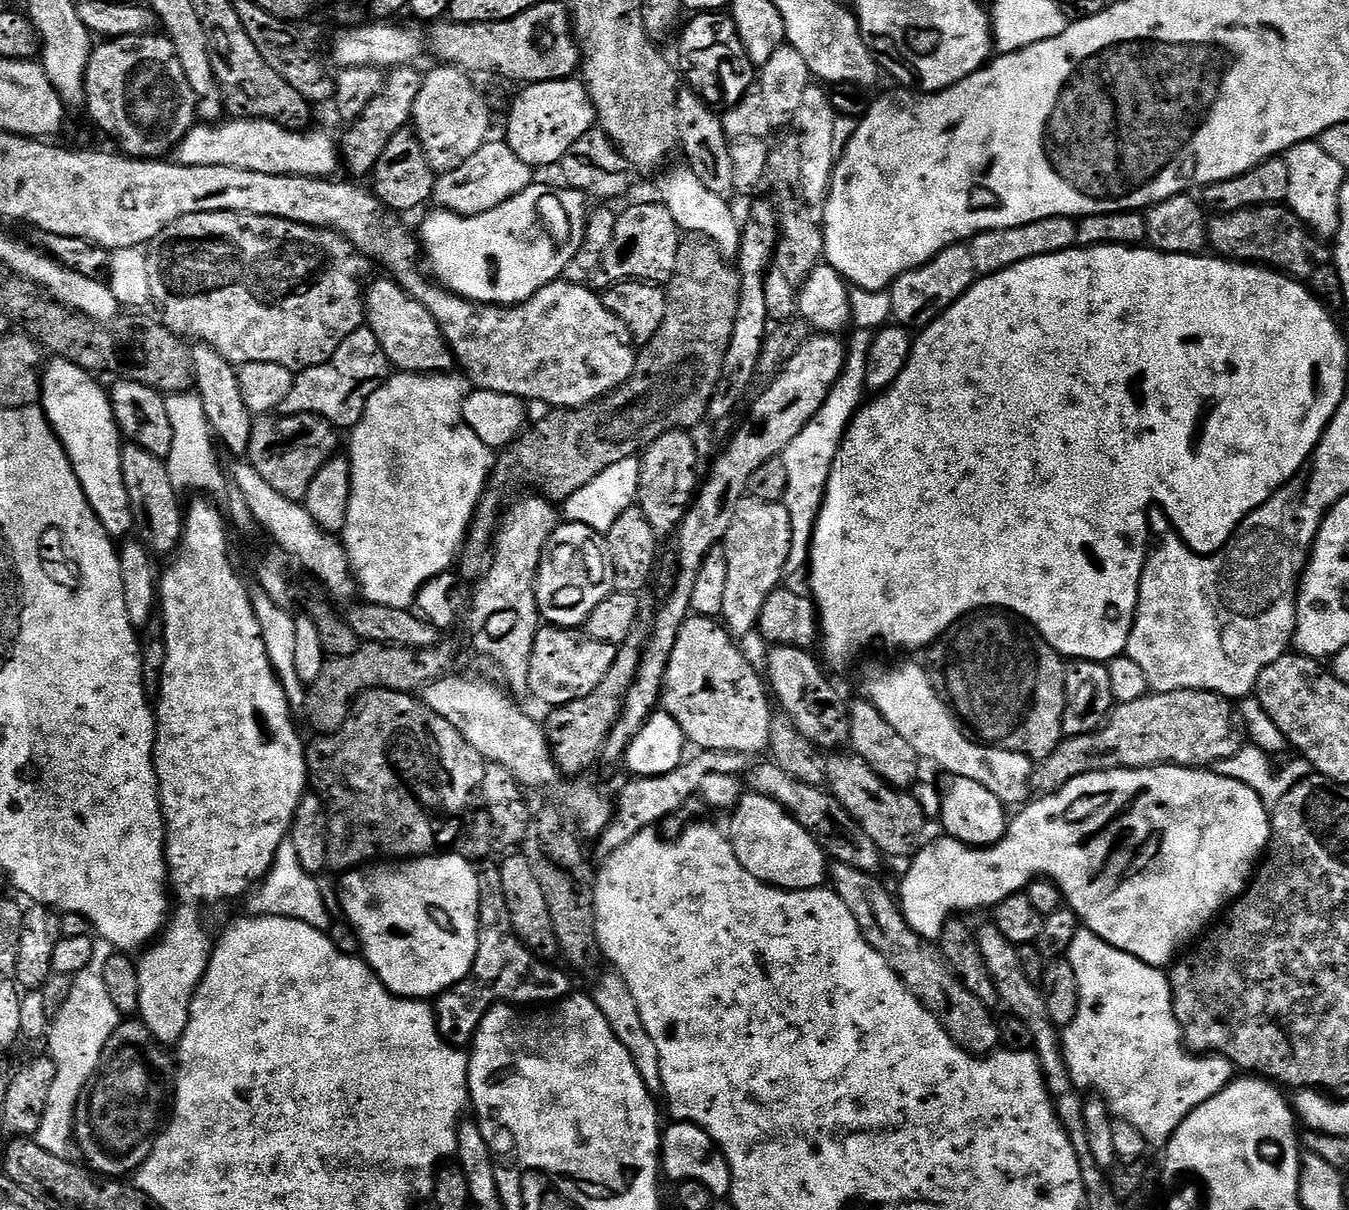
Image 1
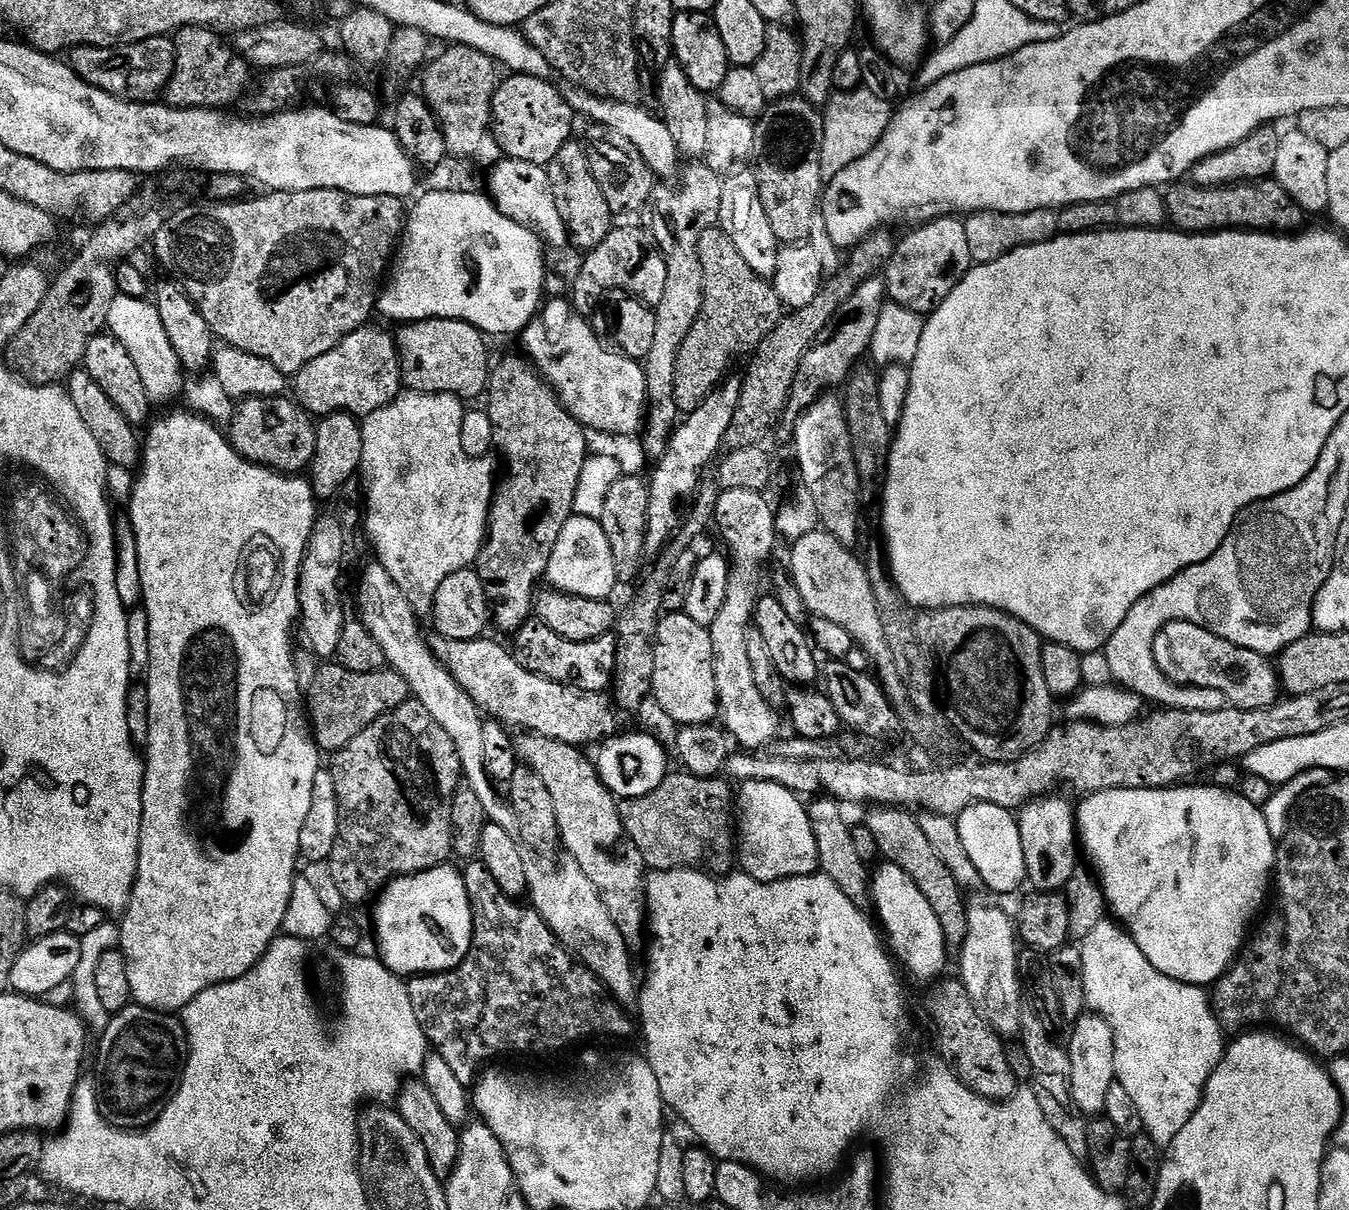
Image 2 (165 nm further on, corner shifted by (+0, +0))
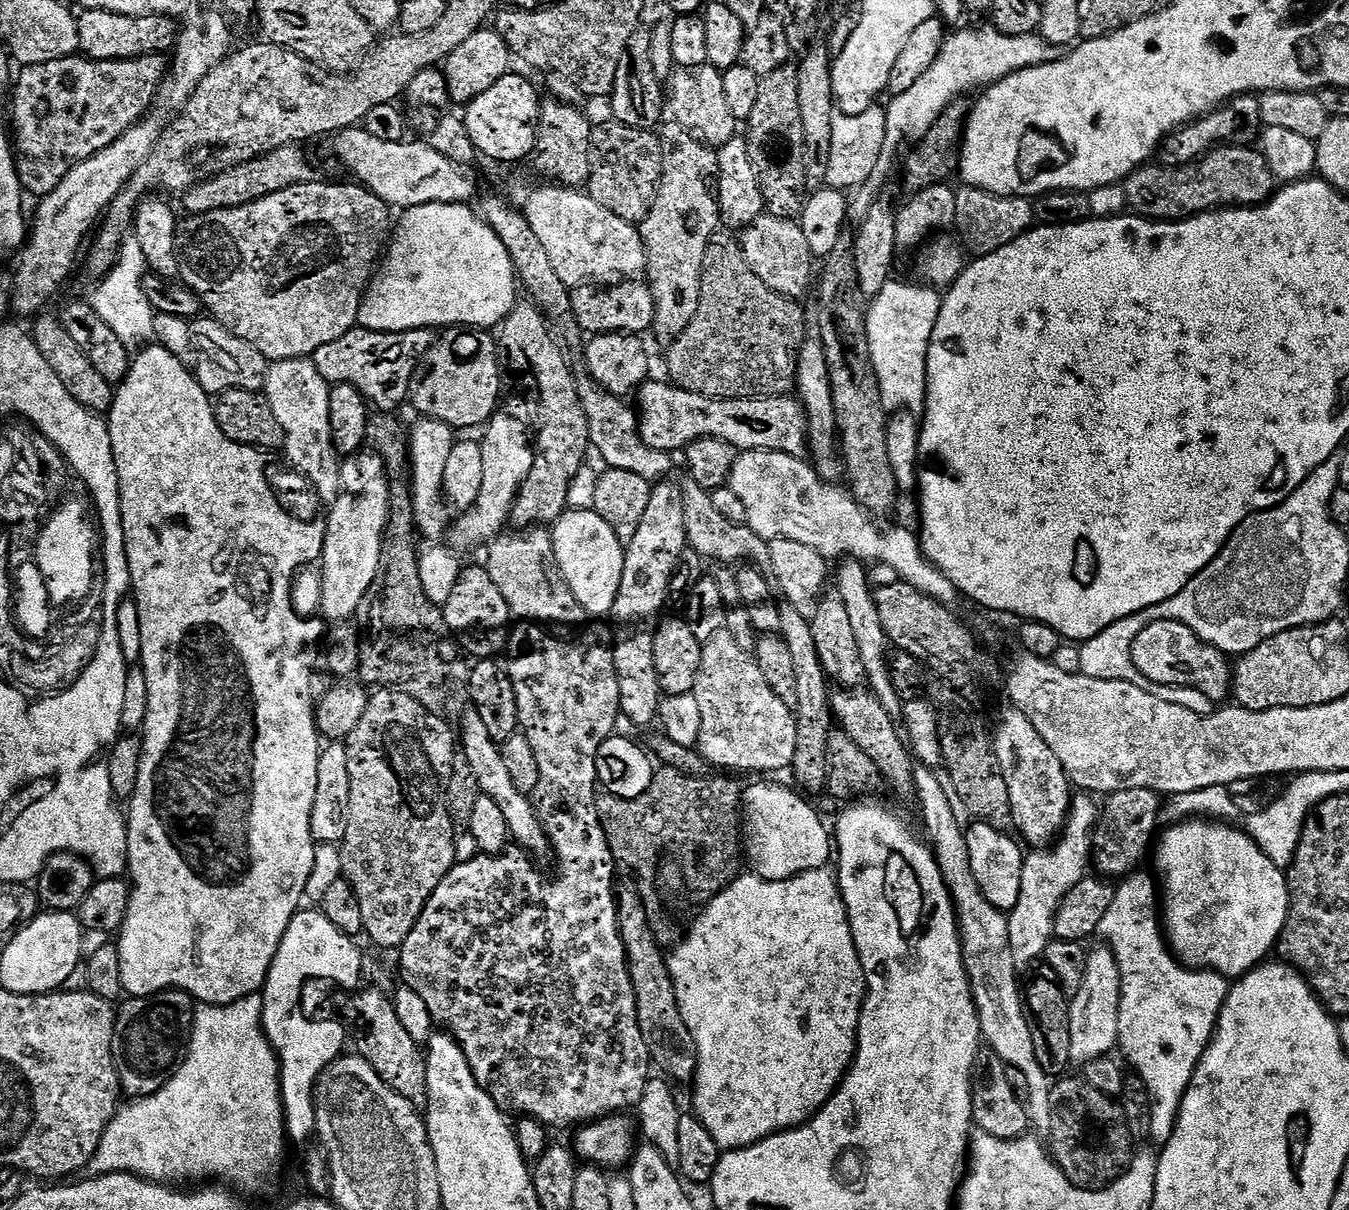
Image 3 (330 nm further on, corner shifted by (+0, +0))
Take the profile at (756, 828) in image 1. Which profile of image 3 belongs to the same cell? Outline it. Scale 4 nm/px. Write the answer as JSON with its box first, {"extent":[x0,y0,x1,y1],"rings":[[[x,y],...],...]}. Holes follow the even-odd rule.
{"extent":[742,784,834,880],"rings":[[[752,784],[742,792],[742,852],[746,864],[755,875],[764,880],[789,880],[801,876],[803,872],[812,872],[824,868],[827,860],[834,856],[834,840],[830,828],[823,824],[821,813],[803,800],[799,791],[791,792],[780,784]]]}

